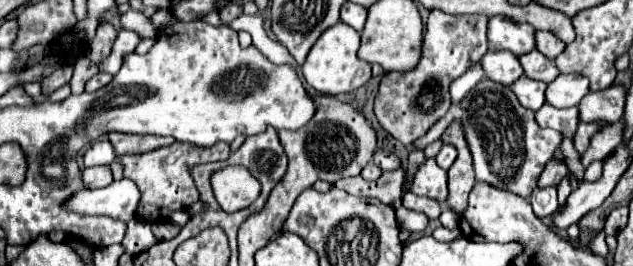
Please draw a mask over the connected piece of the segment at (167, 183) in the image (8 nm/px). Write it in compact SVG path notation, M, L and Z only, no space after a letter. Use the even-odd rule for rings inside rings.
M176 141L170 147L156 149L152 153L144 155L124 155L120 161L124 165L124 177L132 179L140 191L142 191L142 201L140 205L154 205L152 209L156 211L156 221L164 219L172 211L184 211L192 203L198 201L198 191L194 185L194 179L190 175L190 169L194 165L202 163L212 163L212 161L224 161L230 155L230 145L228 143L216 143L212 147L198 147L192 143L180 143Z

